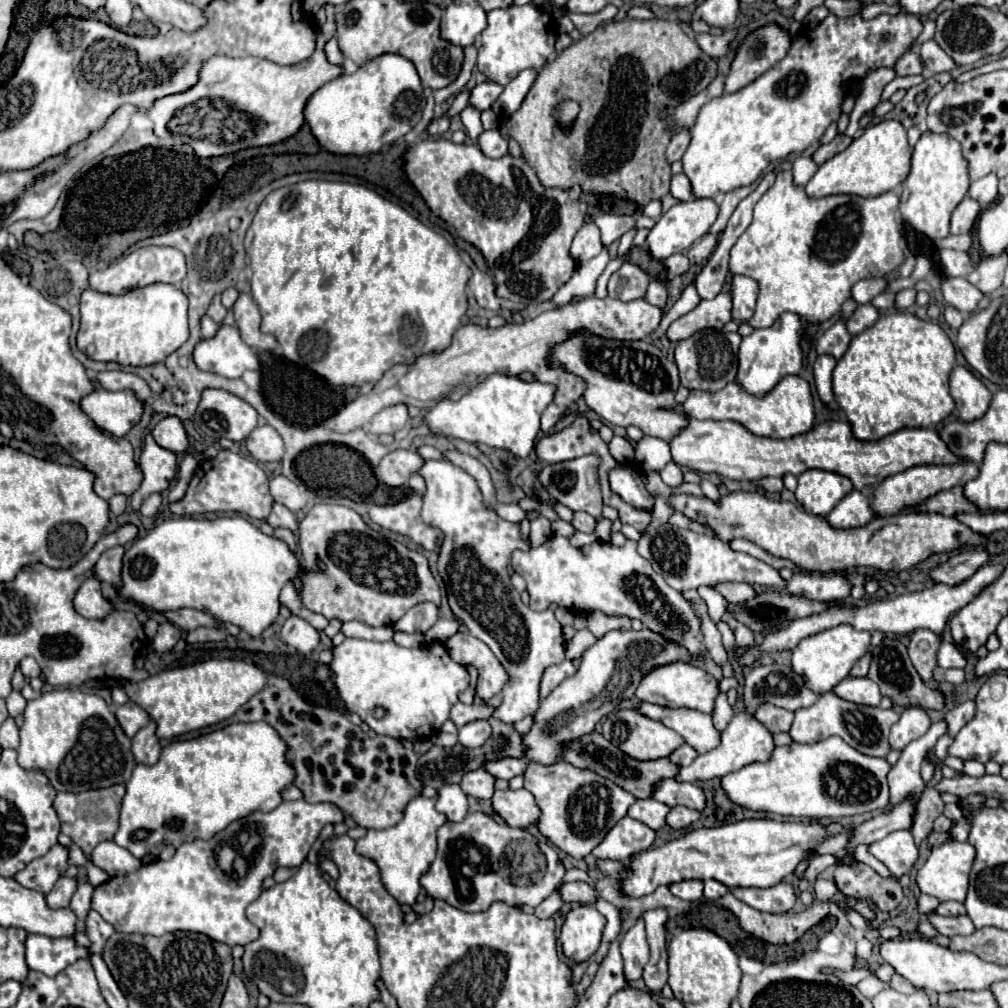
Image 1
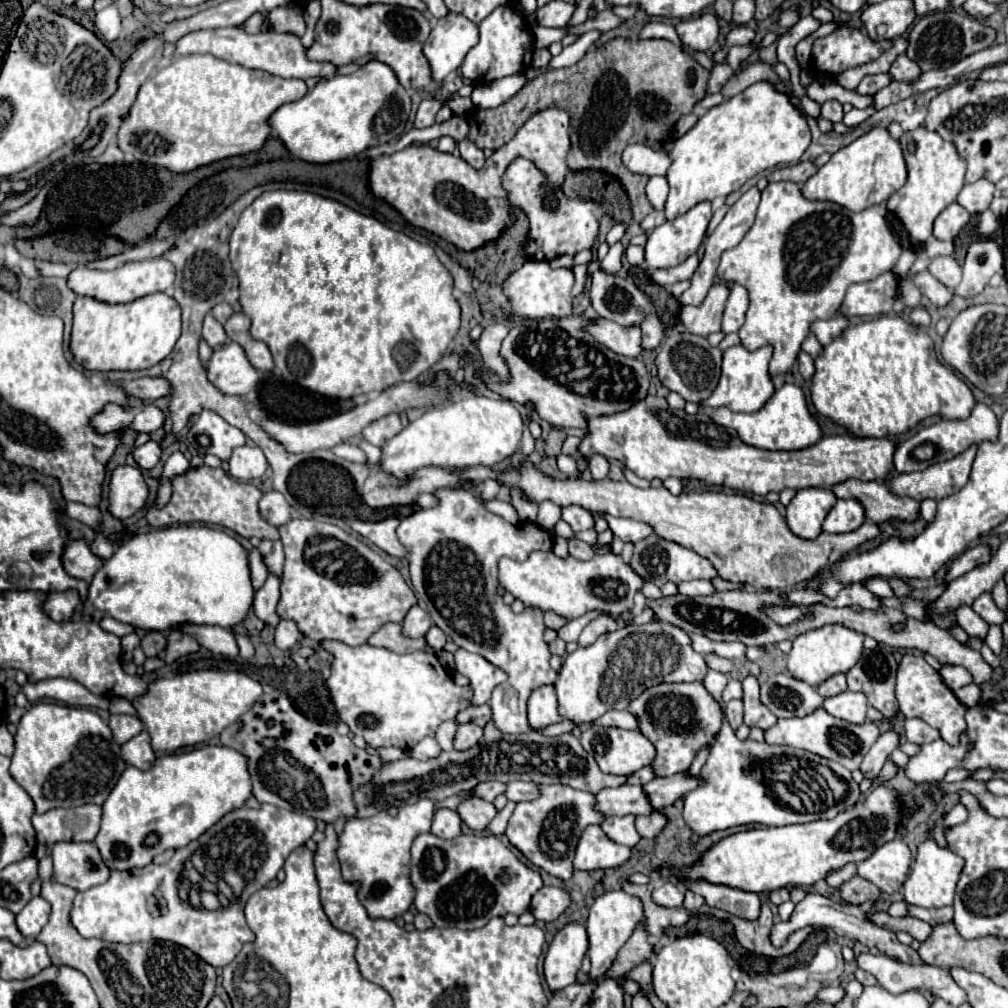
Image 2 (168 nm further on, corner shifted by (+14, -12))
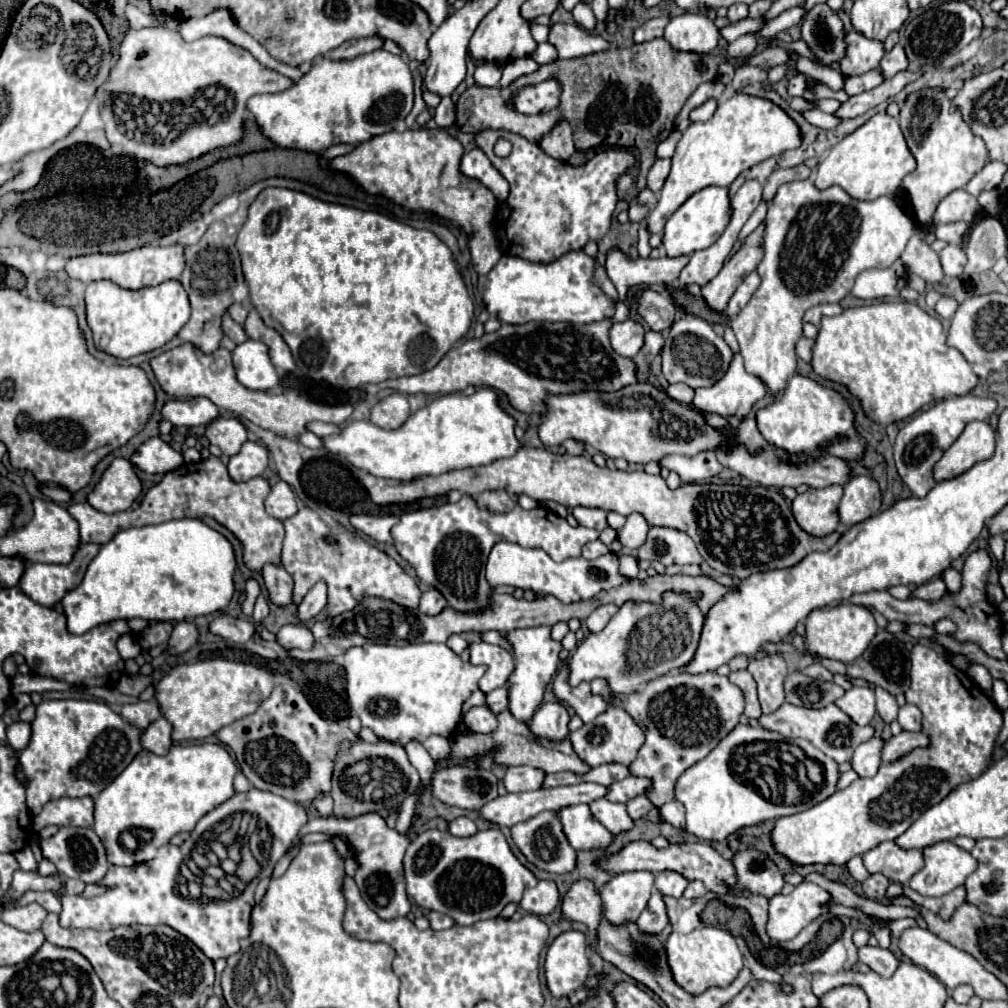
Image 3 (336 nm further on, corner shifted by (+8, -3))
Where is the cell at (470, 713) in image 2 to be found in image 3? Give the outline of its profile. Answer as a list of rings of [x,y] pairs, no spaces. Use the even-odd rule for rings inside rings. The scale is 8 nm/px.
[[[500,687],[500,689],[494,689],[492,693],[486,695],[486,705],[492,713],[500,713],[508,707],[508,689],[506,687]]]

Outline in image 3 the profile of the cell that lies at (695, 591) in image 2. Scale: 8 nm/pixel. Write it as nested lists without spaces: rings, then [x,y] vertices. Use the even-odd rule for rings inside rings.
[[[670,565],[668,575],[702,575],[702,569],[698,565]]]

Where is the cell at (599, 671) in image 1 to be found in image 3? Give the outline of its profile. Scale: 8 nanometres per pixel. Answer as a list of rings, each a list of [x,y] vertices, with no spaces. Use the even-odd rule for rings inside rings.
[[[664,593],[660,605],[624,603],[610,623],[600,633],[590,633],[580,641],[568,659],[570,685],[576,687],[582,681],[590,683],[602,677],[614,695],[628,697],[648,681],[684,669],[692,663],[692,655],[696,655],[696,643],[700,643],[700,631],[704,627],[704,617],[700,609],[690,603],[692,599],[696,599],[696,595]]]

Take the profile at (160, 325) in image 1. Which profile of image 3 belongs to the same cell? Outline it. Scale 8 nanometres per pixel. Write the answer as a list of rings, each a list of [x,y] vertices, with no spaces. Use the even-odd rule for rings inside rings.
[[[94,281],[86,287],[86,319],[94,343],[100,351],[118,359],[162,349],[184,327],[188,317],[188,295],[178,281],[166,281],[138,291],[122,289],[112,281]]]

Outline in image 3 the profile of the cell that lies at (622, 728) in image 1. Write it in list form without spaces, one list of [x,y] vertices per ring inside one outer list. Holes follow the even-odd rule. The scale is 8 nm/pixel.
[[[616,705],[616,707],[610,707],[606,713],[598,715],[592,723],[570,733],[570,741],[574,745],[574,751],[580,755],[580,759],[584,759],[590,767],[598,767],[604,763],[630,765],[632,759],[636,759],[638,749],[644,745],[644,731],[624,711],[622,705]]]

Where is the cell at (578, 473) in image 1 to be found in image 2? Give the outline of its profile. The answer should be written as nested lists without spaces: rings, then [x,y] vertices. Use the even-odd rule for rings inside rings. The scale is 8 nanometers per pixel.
[[[578,506],[562,508],[562,518],[572,526],[574,532],[594,528],[594,516],[590,512],[586,512],[584,508],[578,508]]]

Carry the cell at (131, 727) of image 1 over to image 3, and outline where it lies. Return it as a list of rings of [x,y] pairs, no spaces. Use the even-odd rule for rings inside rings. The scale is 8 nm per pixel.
[[[138,701],[138,703],[122,705],[120,715],[124,719],[128,719],[128,723],[132,723],[132,727],[146,729],[152,721],[156,721],[160,717],[160,709],[158,709],[156,701]]]

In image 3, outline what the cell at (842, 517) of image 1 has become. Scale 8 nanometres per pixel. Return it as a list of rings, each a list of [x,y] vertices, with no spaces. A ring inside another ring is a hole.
[[[858,475],[844,485],[844,497],[838,507],[840,523],[852,527],[880,509],[880,489],[872,477]]]

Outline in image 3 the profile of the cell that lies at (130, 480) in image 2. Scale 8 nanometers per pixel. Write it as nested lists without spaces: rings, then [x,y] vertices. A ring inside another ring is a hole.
[[[114,459],[104,471],[100,483],[88,495],[88,503],[102,513],[120,513],[130,509],[142,491],[142,481],[128,459]]]

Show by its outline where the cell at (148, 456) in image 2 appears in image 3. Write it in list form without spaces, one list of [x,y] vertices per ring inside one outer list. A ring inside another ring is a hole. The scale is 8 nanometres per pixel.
[[[152,437],[138,447],[138,451],[130,457],[130,463],[146,473],[168,473],[180,467],[184,457],[182,453],[170,449],[170,445],[160,437]]]

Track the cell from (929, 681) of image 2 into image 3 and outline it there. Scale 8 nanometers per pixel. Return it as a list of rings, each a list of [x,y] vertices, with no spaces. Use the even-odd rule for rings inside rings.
[[[914,645],[912,655],[912,669],[910,669],[910,689],[906,691],[906,701],[916,705],[924,719],[922,731],[932,737],[932,745],[928,749],[914,749],[910,755],[880,765],[876,777],[872,779],[858,779],[850,787],[836,791],[826,801],[810,807],[808,811],[796,813],[792,817],[780,817],[772,829],[772,845],[776,853],[786,857],[794,865],[844,865],[854,855],[864,855],[872,847],[880,845],[882,841],[898,839],[928,807],[940,803],[954,787],[966,783],[968,779],[976,779],[988,767],[994,741],[1002,729],[1002,715],[1000,709],[986,697],[980,687],[958,667],[948,663],[940,653],[926,645]]]

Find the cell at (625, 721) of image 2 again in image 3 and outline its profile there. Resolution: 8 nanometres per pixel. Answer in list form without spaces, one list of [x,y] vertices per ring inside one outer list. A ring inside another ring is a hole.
[[[558,671],[556,679],[554,679],[554,693],[560,701],[570,703],[574,707],[576,715],[584,723],[590,723],[596,715],[604,713],[612,705],[612,701],[604,699],[602,695],[592,695],[590,683],[580,683],[578,687],[570,687],[566,671]]]

